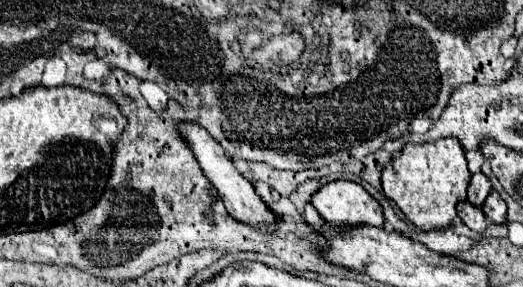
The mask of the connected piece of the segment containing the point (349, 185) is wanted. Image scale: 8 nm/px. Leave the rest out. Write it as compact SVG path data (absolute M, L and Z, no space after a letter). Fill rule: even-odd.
M330 181L312 195L312 205L330 225L382 227L382 207L354 181Z

